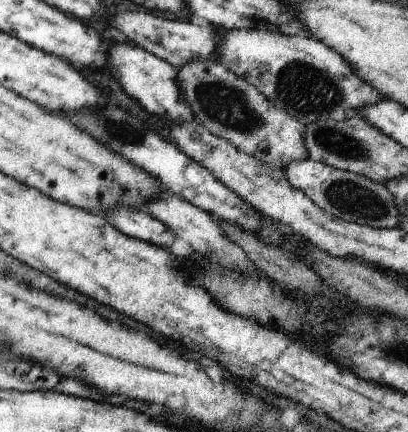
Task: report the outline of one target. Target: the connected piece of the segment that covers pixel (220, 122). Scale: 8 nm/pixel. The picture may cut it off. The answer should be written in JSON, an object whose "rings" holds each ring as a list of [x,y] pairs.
{"rings":[[[212,57],[192,61],[179,69],[178,79],[194,119],[213,135],[230,141],[245,155],[255,156],[255,159],[279,169],[309,158],[306,127],[260,94],[249,80],[235,75],[226,64]]]}

